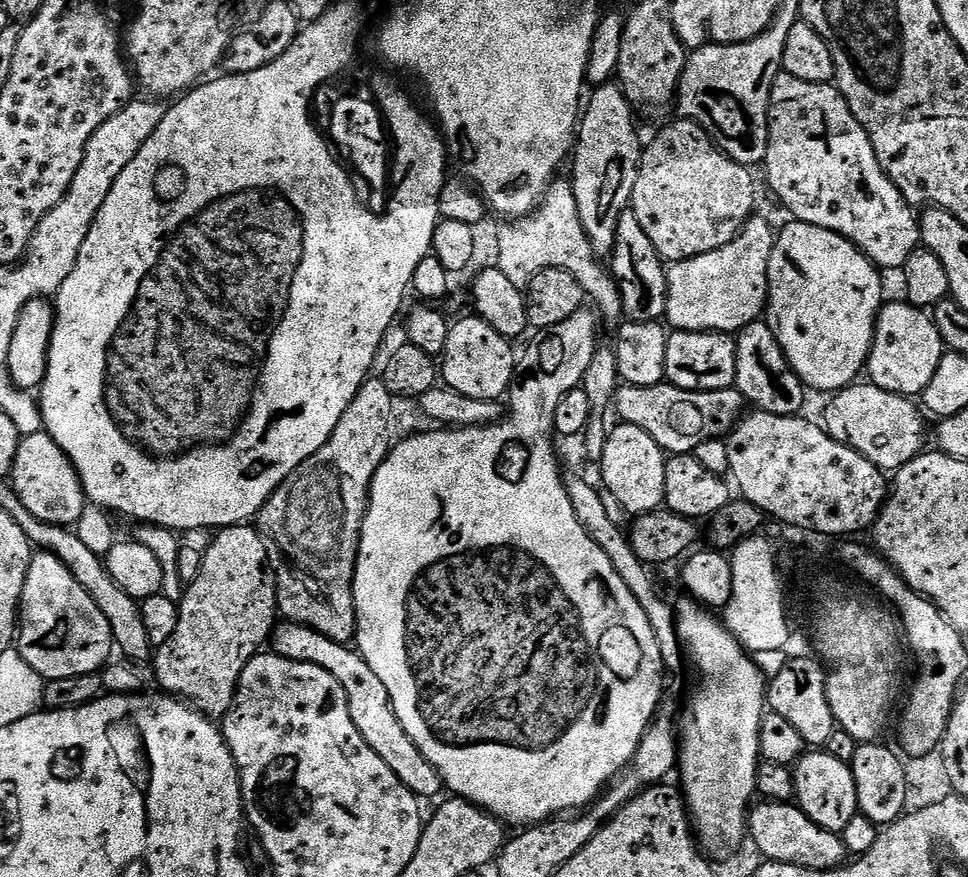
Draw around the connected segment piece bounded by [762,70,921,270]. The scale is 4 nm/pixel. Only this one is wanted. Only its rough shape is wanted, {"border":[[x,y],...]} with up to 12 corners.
{"border":[[776,75],[762,171],[881,270],[921,247],[835,83]]}

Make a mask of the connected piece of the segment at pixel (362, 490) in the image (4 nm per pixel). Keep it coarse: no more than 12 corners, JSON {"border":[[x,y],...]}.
{"border":[[365,380],[258,513],[279,615],[356,639],[352,587],[393,394]]}

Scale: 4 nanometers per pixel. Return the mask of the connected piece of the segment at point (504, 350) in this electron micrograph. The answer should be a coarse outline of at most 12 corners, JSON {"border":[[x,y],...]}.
{"border":[[475,314],[448,330],[445,385],[500,400],[517,353]]}

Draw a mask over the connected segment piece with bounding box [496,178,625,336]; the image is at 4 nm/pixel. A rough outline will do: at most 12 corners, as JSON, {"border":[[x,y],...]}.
{"border":[[571,181],[531,216],[505,221],[498,260],[523,291],[544,269],[571,273],[614,336],[620,286],[599,262]]}

